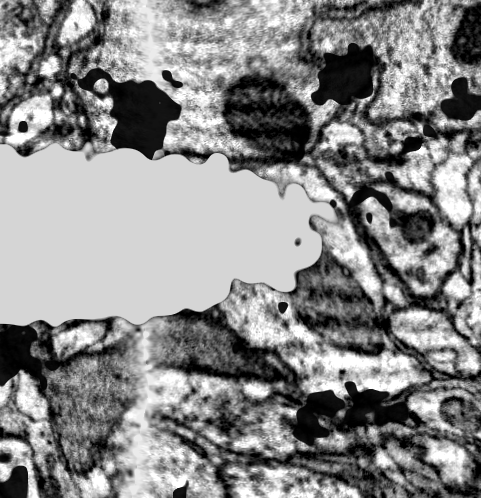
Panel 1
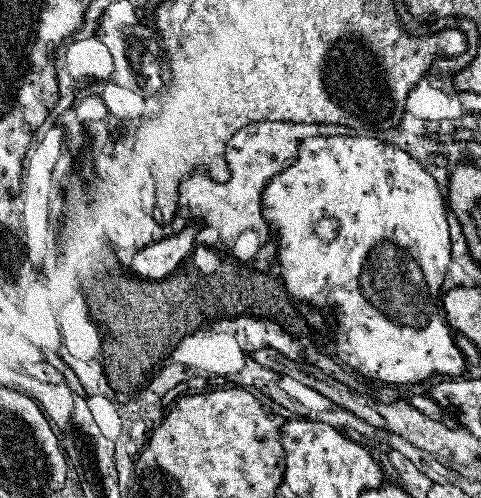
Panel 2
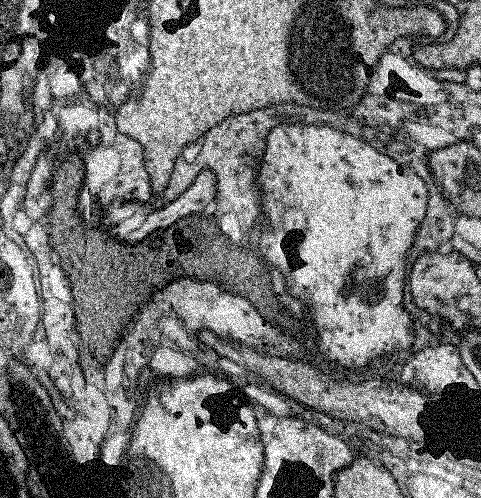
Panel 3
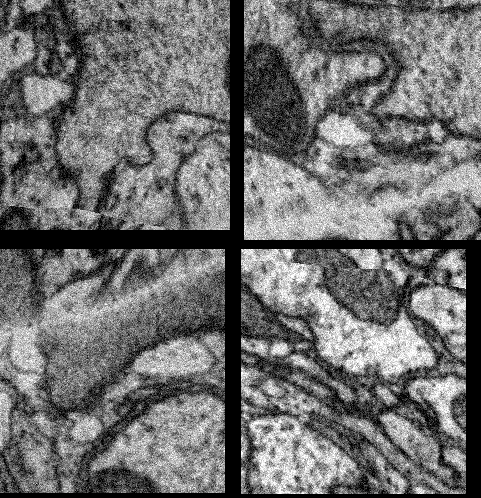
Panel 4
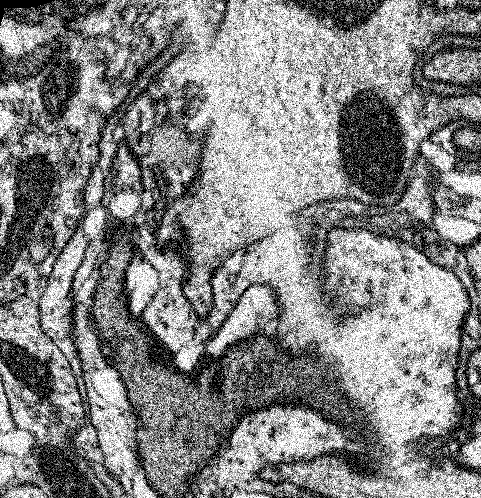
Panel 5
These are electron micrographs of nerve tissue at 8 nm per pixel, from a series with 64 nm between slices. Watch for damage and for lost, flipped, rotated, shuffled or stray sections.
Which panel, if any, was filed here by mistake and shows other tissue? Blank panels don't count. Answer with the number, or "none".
none

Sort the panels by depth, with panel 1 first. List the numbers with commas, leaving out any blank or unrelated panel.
1, 4, 2, 3, 5

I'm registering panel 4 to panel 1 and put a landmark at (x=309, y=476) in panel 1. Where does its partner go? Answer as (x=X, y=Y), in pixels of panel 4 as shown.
(x=308, y=431)

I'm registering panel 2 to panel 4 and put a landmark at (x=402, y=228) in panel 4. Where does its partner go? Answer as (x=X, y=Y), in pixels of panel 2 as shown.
(x=449, y=231)

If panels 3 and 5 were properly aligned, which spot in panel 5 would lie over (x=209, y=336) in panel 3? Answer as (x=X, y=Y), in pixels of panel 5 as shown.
(x=279, y=468)

